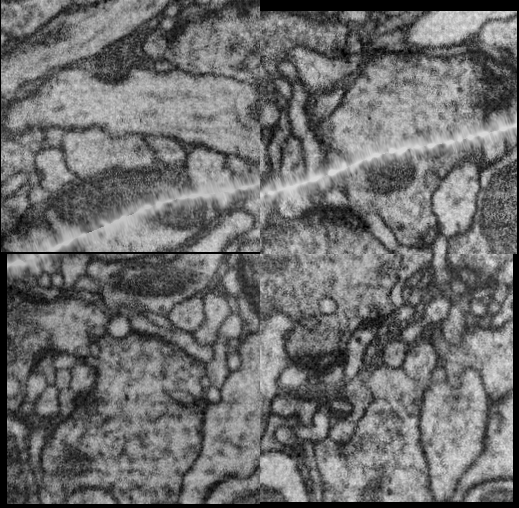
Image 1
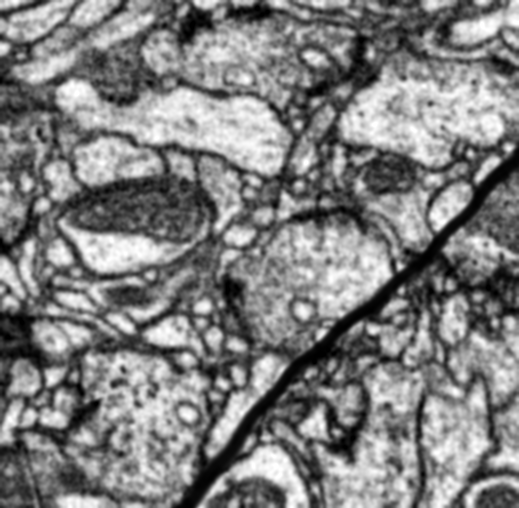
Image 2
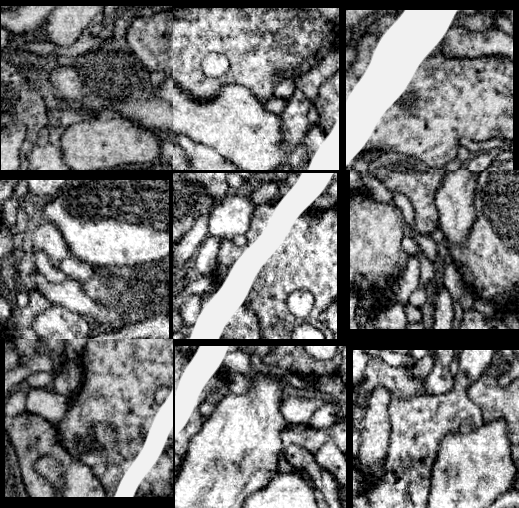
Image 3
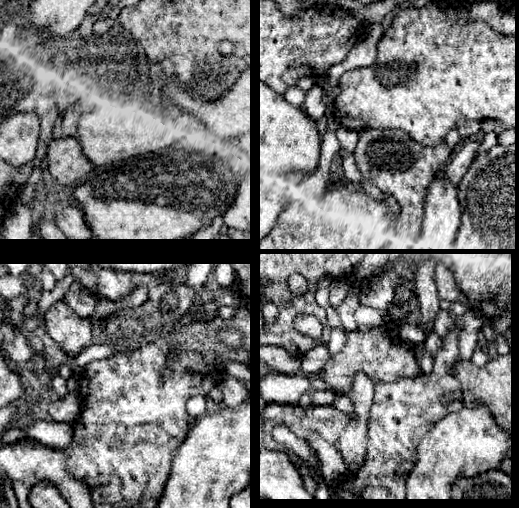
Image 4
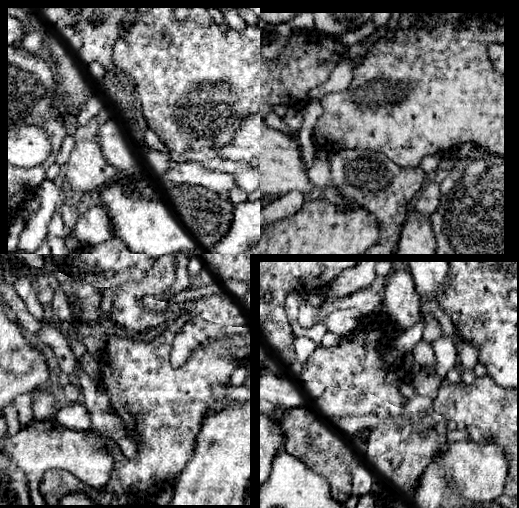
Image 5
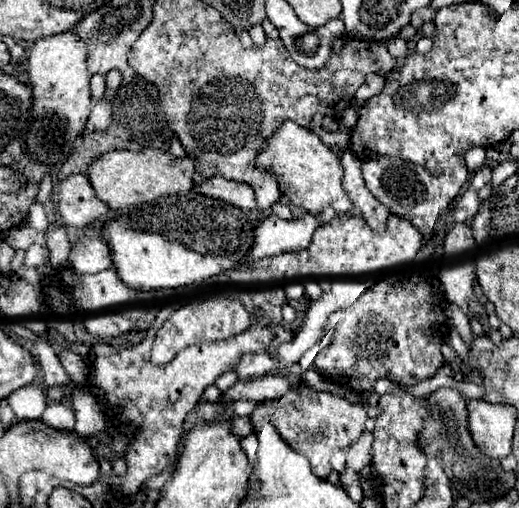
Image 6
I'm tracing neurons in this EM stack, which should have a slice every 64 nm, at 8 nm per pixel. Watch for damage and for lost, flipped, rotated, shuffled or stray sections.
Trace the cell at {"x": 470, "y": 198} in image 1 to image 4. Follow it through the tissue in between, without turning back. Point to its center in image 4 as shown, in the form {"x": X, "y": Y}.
{"x": 442, "y": 215}

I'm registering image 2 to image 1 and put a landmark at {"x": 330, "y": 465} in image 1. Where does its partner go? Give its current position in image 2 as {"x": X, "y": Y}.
{"x": 327, "y": 460}

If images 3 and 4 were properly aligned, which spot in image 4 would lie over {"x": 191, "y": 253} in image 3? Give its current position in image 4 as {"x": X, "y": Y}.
{"x": 207, "y": 268}

